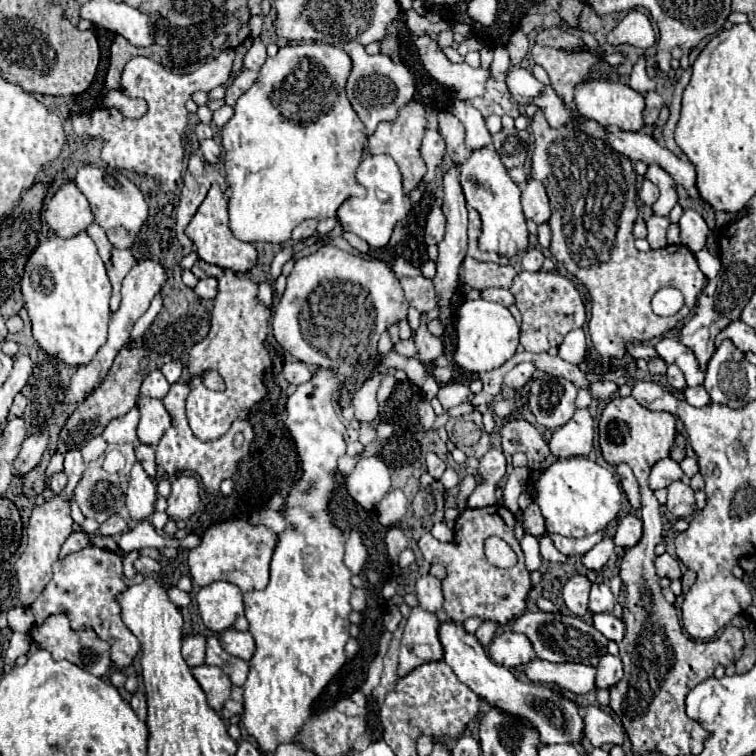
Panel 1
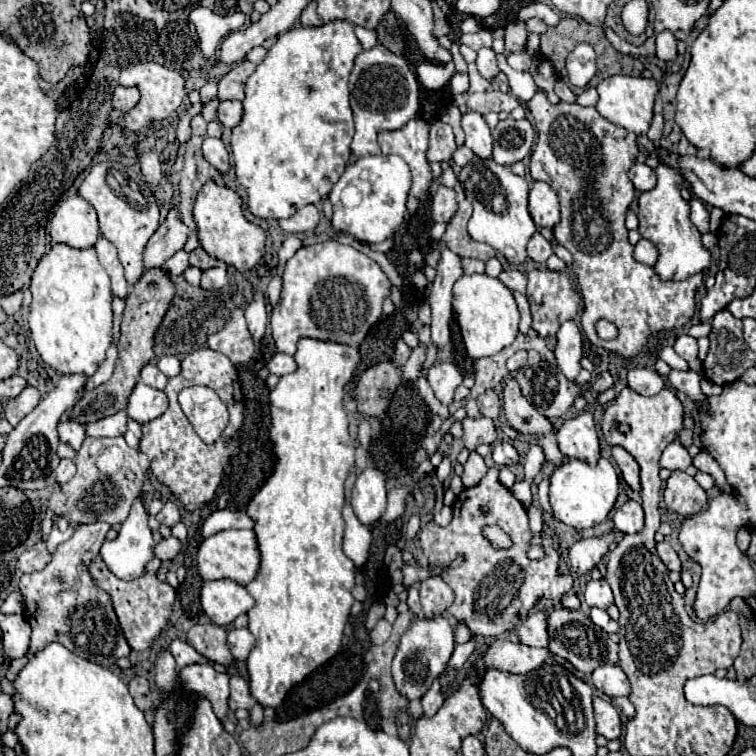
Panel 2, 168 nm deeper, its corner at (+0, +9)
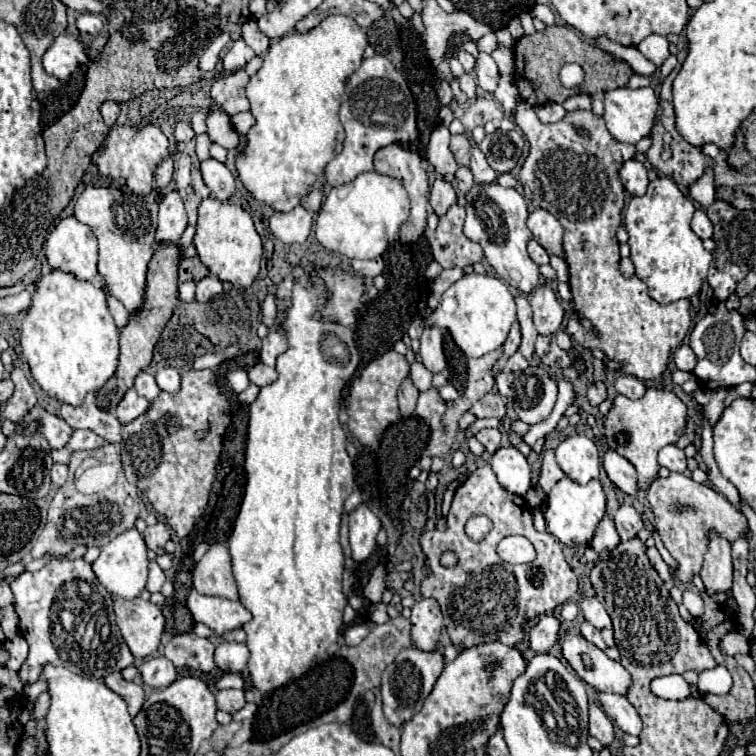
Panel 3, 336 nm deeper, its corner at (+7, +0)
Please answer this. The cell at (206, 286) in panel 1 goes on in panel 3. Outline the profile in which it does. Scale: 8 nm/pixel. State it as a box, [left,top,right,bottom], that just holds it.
[196,276,222,302]

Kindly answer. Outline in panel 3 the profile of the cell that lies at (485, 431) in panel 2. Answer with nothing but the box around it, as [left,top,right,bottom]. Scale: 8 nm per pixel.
[476,428,500,454]

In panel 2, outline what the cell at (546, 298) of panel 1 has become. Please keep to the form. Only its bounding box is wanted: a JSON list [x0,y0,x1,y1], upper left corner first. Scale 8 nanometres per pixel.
[527,269,581,339]

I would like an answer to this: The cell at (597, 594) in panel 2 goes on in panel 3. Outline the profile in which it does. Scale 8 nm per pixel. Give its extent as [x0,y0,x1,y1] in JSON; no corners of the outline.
[580,596,612,630]

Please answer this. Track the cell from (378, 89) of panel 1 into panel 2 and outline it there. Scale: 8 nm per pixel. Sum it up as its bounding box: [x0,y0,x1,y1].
[349,45,419,157]

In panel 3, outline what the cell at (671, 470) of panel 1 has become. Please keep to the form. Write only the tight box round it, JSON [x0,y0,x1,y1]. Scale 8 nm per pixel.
[658,444,686,472]

